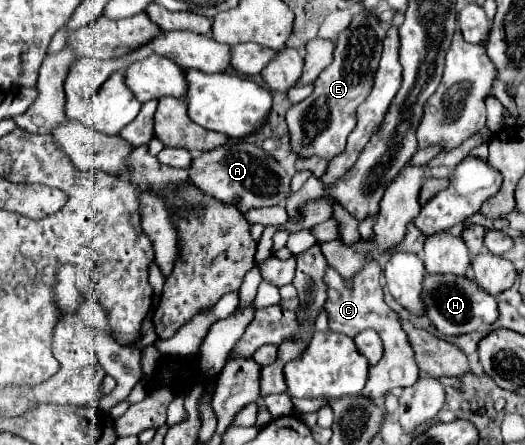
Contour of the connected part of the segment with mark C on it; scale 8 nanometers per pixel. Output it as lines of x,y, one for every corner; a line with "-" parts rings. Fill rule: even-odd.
368,262
366,268
352,278
352,284
354,284
352,290
344,284
344,278
334,268
328,268
326,276
324,276
324,282
328,284
328,300
324,306
328,312
328,328
332,332
342,332
342,334
352,336
352,338
358,332
372,328
380,334
380,338
384,342
384,356
376,366
370,368
368,382
362,390
362,396
366,396
370,400
380,400
388,390
406,388
418,380
418,366
414,360
412,346
408,342
406,332
402,330
398,314
394,310
390,310
390,306
384,302
380,276
382,276
382,270
380,270
378,262
372,262
372,264

